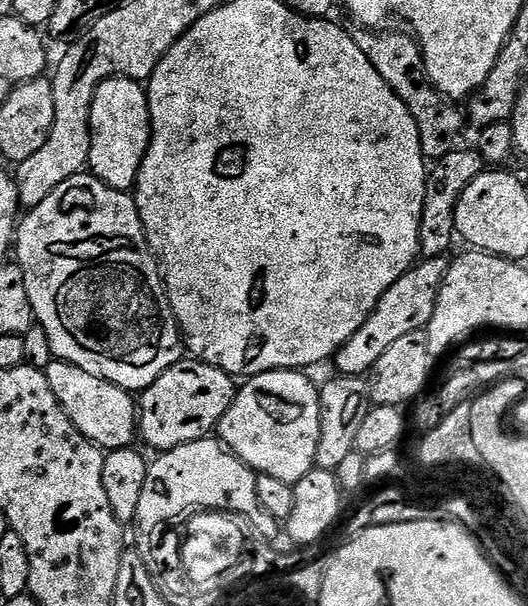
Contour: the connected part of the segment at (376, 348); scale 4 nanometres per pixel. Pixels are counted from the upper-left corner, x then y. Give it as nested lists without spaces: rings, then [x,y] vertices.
[[[446,257],[423,258],[416,261],[411,269],[405,271],[396,282],[381,296],[377,308],[369,316],[369,320],[345,345],[336,352],[333,365],[339,374],[354,374],[366,376],[370,374],[373,364],[401,336],[409,336],[409,332],[426,330],[433,316],[433,308],[437,308],[437,296],[441,292],[443,278],[447,274],[449,262]]]

